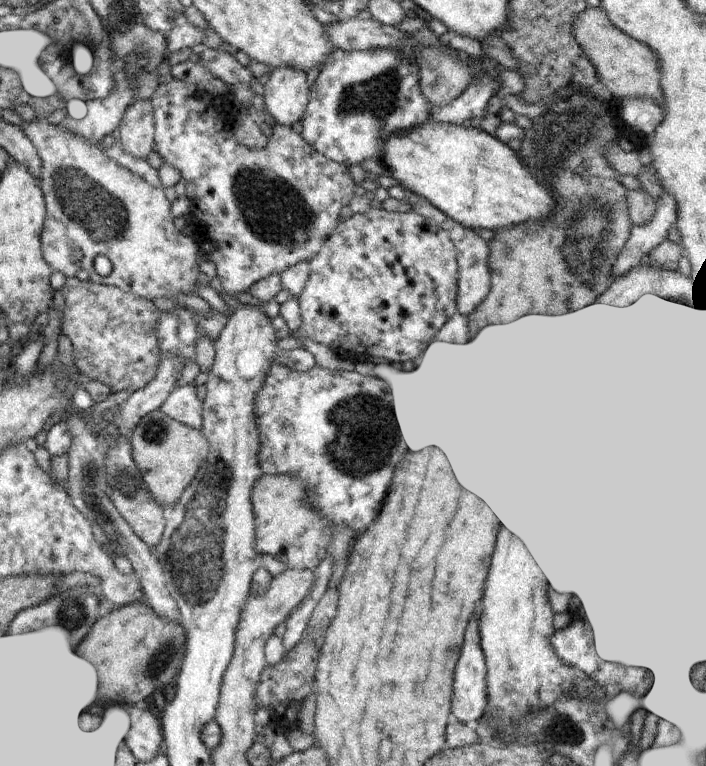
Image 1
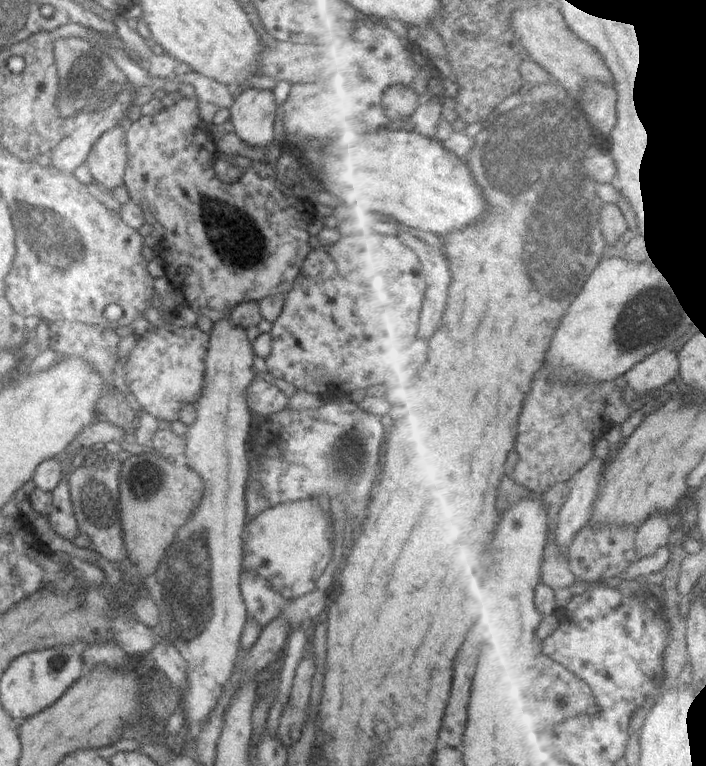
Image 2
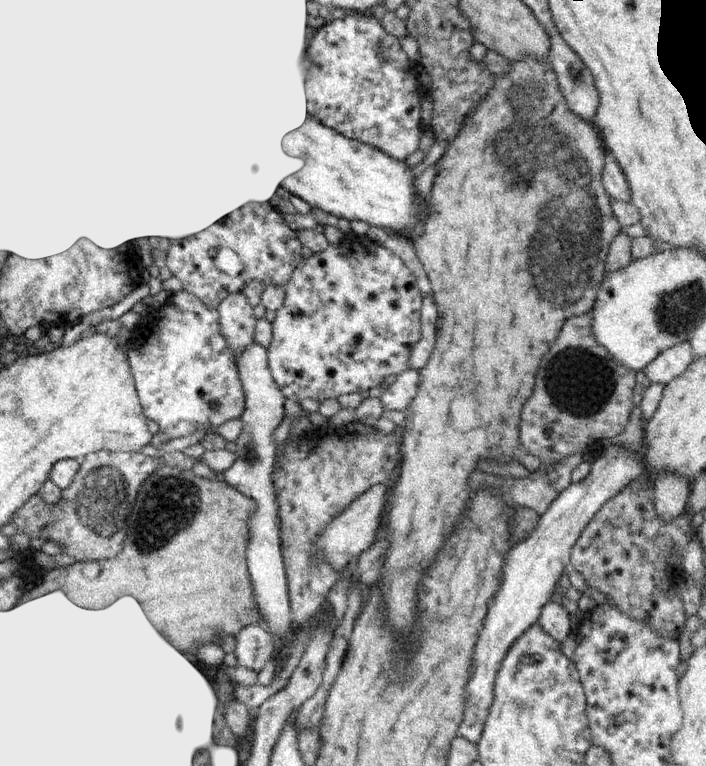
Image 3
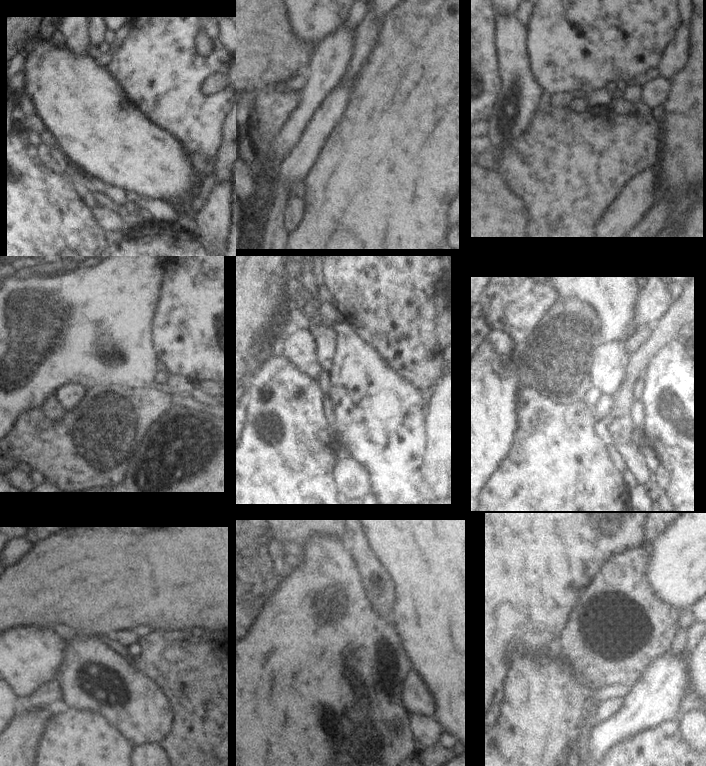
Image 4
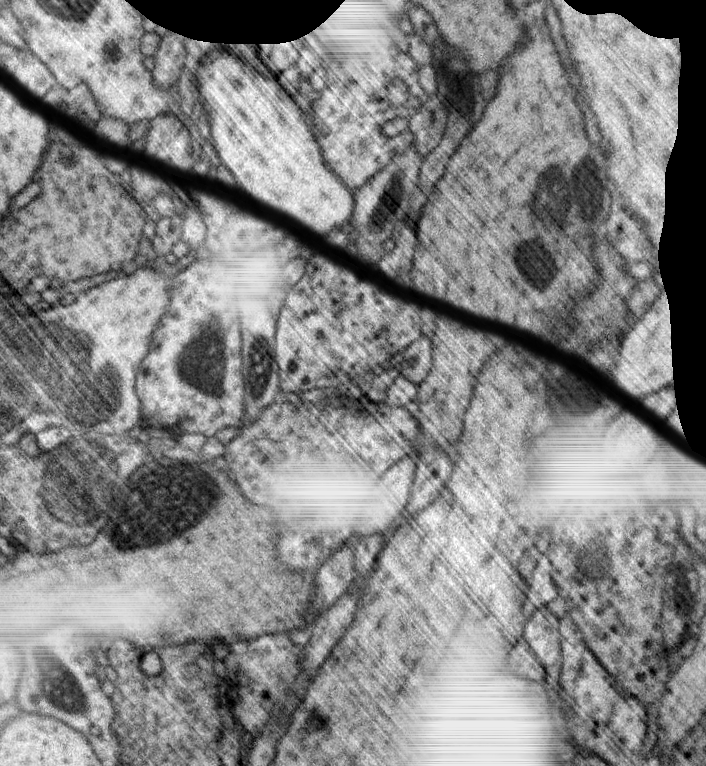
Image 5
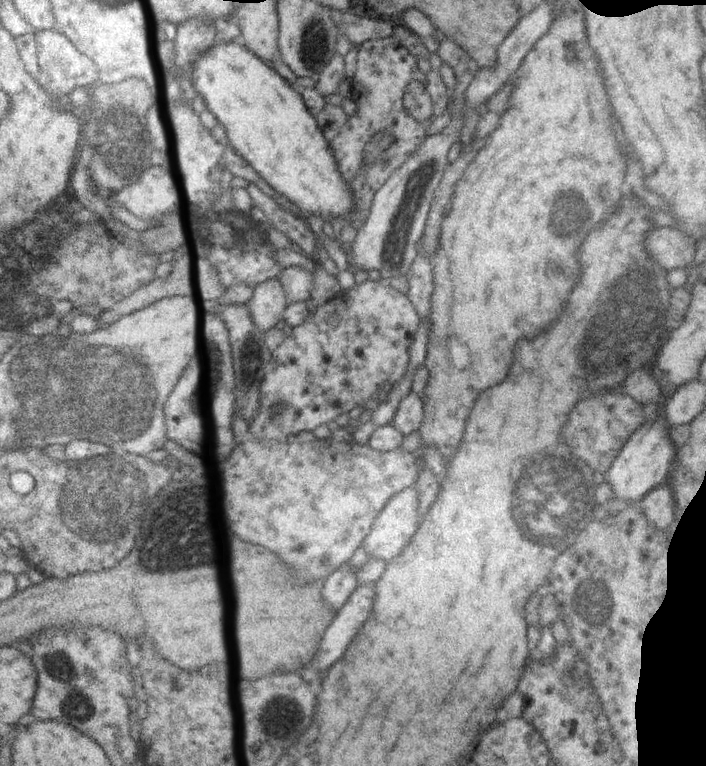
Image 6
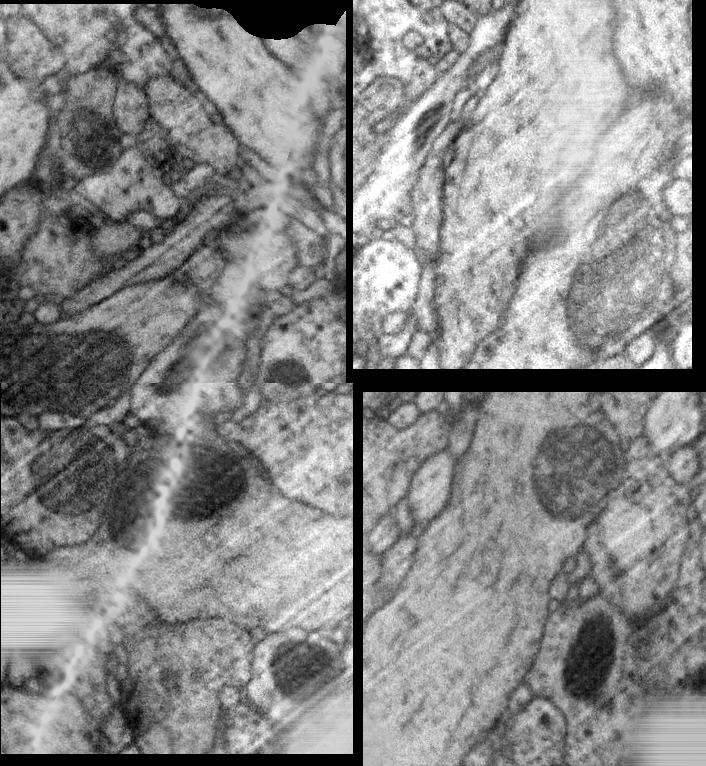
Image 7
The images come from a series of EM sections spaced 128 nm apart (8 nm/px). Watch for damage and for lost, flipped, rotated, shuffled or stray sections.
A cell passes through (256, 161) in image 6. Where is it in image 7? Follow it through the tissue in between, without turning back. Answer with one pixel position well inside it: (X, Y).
(263, 104)

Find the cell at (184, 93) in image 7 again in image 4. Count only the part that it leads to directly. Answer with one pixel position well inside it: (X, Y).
(29, 213)

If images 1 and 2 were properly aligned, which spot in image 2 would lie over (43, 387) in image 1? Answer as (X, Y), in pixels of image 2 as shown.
(23, 431)

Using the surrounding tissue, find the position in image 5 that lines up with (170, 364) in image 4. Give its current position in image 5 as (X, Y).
(150, 412)

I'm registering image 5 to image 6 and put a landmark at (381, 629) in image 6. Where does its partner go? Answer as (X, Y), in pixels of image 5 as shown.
(391, 597)

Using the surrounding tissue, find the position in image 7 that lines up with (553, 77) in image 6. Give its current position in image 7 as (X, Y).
(545, 28)

